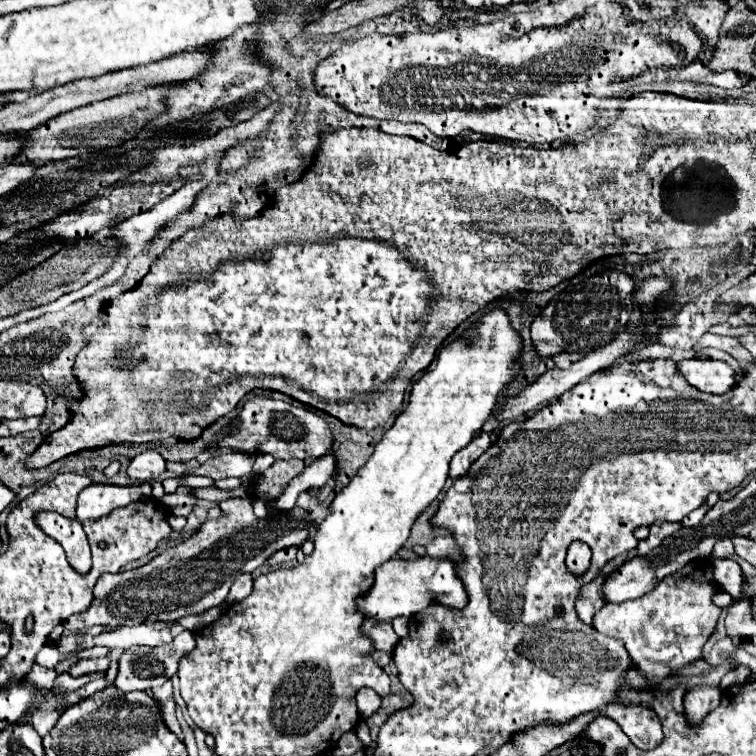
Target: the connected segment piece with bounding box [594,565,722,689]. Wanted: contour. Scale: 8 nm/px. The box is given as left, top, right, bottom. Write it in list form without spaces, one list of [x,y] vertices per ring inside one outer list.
[[[710,565],[704,567],[704,577],[706,579],[692,583],[690,579],[684,579],[684,573],[668,575],[648,595],[642,595],[638,599],[624,601],[624,603],[606,603],[594,615],[594,629],[596,631],[600,631],[602,635],[624,641],[634,669],[638,669],[648,681],[646,689],[656,689],[666,677],[672,677],[672,675],[680,673],[692,661],[702,659],[702,647],[706,645],[706,641],[716,631],[716,623],[718,623],[718,617],[720,617],[720,611],[722,611],[712,601],[712,597],[720,591],[720,585],[712,579],[712,567]]]

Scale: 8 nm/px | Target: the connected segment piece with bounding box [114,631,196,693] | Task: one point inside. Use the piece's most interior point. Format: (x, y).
(138, 667)

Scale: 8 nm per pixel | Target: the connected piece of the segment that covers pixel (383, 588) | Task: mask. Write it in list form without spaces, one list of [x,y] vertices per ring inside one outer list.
[[[420,557],[418,561],[390,559],[384,565],[376,567],[374,585],[356,599],[356,609],[366,619],[392,621],[394,617],[412,617],[420,613],[434,599],[446,607],[464,607],[468,601],[466,591],[460,579],[456,577],[450,559],[428,559],[428,557]]]

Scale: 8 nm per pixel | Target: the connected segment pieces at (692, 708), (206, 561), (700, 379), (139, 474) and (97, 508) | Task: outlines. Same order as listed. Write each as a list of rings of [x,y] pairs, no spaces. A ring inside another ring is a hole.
[[[694,687],[684,697],[684,715],[688,725],[698,727],[704,717],[720,705],[720,689],[718,687]]]
[[[230,497],[218,503],[222,509],[220,519],[204,521],[200,531],[190,539],[178,543],[156,555],[148,565],[116,575],[102,575],[94,587],[96,599],[84,615],[72,615],[66,629],[72,633],[84,631],[94,625],[138,625],[144,621],[178,621],[188,615],[202,615],[210,607],[226,601],[238,573],[252,573],[264,565],[270,555],[286,547],[300,547],[310,529],[310,517],[300,507],[292,511],[276,511],[266,519],[256,519],[250,499]]]
[[[686,359],[678,363],[678,371],[692,387],[700,391],[722,395],[734,387],[734,369],[724,361]]]
[[[154,449],[136,455],[136,457],[132,459],[132,463],[128,465],[128,475],[130,475],[132,479],[140,479],[140,481],[158,477],[158,475],[162,475],[164,471],[166,471],[166,461],[164,461],[164,457],[162,457],[158,451],[154,451]]]
[[[94,483],[80,493],[76,515],[78,519],[98,519],[100,515],[108,515],[108,511],[116,507],[124,507],[128,503],[146,499],[150,497],[150,493],[152,493],[152,485],[148,483],[126,485],[126,487]]]

